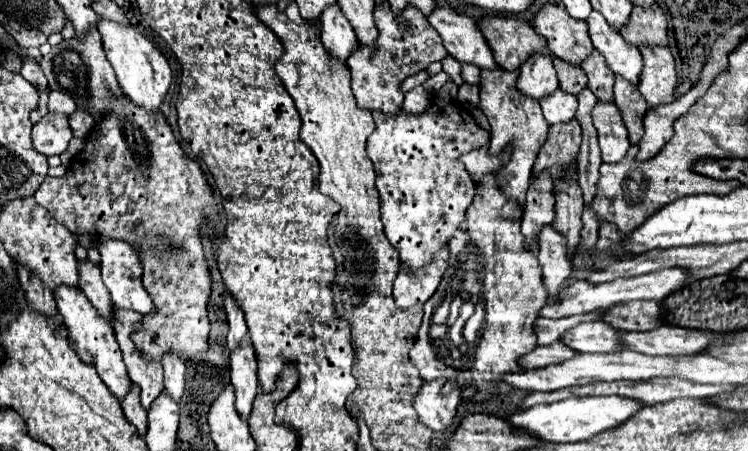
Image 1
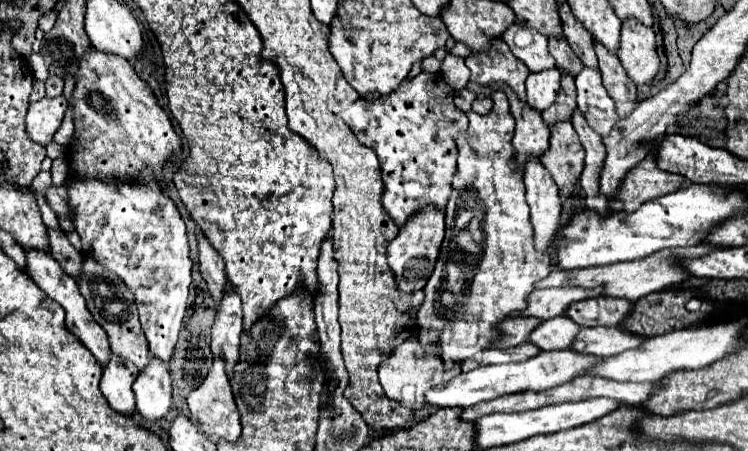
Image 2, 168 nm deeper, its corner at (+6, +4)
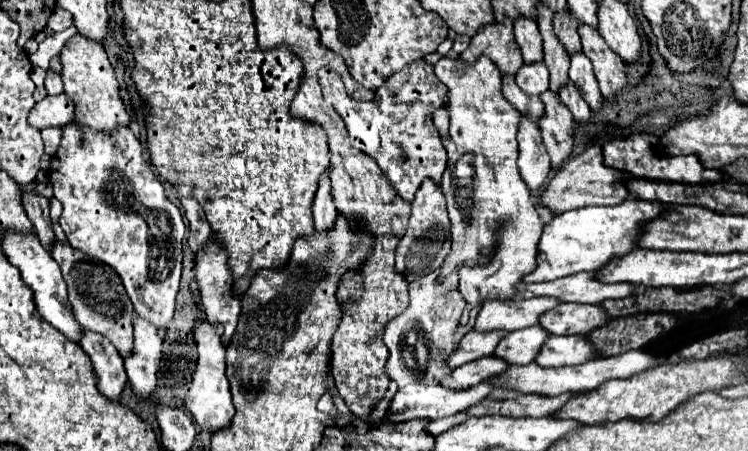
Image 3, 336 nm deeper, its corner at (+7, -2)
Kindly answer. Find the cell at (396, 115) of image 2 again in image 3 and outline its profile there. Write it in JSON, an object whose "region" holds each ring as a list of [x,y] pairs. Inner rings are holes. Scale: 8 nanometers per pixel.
{"region":[[[418,60],[412,66],[406,66],[406,70],[400,74],[392,74],[384,86],[376,90],[374,102],[354,102],[344,92],[344,84],[338,74],[334,74],[330,68],[318,70],[318,82],[326,102],[346,122],[350,144],[376,160],[400,198],[412,202],[416,190],[428,178],[440,184],[448,158],[438,128],[432,122],[432,114],[434,110],[446,106],[448,88],[436,78],[430,64]]]}

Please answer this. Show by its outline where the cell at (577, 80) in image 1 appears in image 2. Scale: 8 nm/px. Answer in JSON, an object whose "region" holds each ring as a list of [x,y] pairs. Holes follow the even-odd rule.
{"region":[[[549,36],[549,52],[561,70],[567,70],[571,76],[577,76],[581,72],[581,60],[575,56],[575,52],[567,44],[565,36],[561,36],[561,38]]]}

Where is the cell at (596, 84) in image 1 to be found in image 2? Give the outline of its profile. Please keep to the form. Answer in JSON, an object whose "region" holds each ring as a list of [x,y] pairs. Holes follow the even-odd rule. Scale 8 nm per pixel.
{"region":[[[569,2],[559,4],[559,14],[561,14],[561,22],[563,22],[563,34],[569,40],[573,52],[581,58],[581,62],[585,66],[597,68],[597,56],[593,52],[593,38],[587,32],[587,28],[583,28],[579,24],[579,20],[575,20]]]}

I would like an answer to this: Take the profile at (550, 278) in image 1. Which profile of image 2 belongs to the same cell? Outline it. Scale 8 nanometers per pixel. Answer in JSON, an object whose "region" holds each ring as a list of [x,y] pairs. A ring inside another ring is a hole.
{"region":[[[537,156],[527,158],[523,180],[527,188],[527,202],[531,206],[535,246],[539,250],[549,250],[549,244],[555,232],[559,230],[559,216],[561,216],[559,188]]]}

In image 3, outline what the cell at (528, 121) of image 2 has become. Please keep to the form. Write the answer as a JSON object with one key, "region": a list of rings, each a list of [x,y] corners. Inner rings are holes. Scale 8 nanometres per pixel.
{"region":[[[510,76],[502,78],[502,94],[524,118],[528,118],[532,122],[540,122],[542,120],[542,116],[544,116],[542,100],[522,94],[522,90],[518,90],[514,78],[510,78]]]}

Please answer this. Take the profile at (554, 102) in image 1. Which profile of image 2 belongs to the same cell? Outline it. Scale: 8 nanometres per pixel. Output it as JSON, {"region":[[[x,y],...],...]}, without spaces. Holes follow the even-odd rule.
{"region":[[[549,68],[547,72],[531,72],[525,80],[527,104],[535,110],[549,108],[559,92],[559,70]]]}

